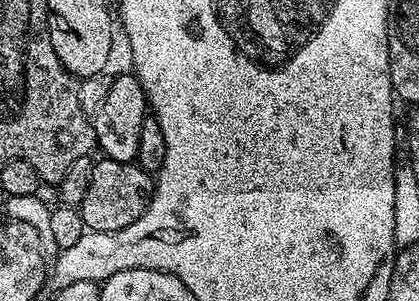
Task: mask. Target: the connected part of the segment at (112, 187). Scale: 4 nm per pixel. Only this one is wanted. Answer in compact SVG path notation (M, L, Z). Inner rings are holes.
M107 158L97 159L92 166L86 198L82 198L78 205L85 229L90 232L122 230L122 226L138 222L138 218L142 218L146 206L152 200L153 187L153 177L140 169L139 164L127 164Z

